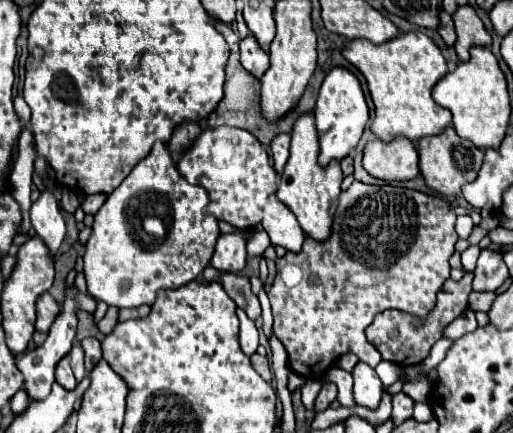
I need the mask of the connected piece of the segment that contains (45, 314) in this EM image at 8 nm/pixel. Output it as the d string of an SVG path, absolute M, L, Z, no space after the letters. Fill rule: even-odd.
M48 292L42 294L36 302L36 330L38 332L48 332L48 328L54 322L58 312L60 312L58 302Z

